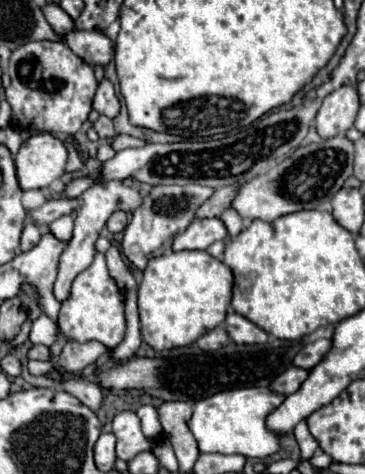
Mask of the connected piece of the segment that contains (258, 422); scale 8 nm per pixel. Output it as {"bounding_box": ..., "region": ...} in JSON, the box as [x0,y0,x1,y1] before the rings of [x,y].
{"bounding_box":[190,388,284,458],"region":[[[234,388],[218,392],[194,404],[194,414],[190,418],[190,430],[198,442],[200,452],[218,454],[242,454],[246,458],[266,458],[280,450],[280,436],[266,428],[266,418],[282,402],[284,394],[270,388]]]}

